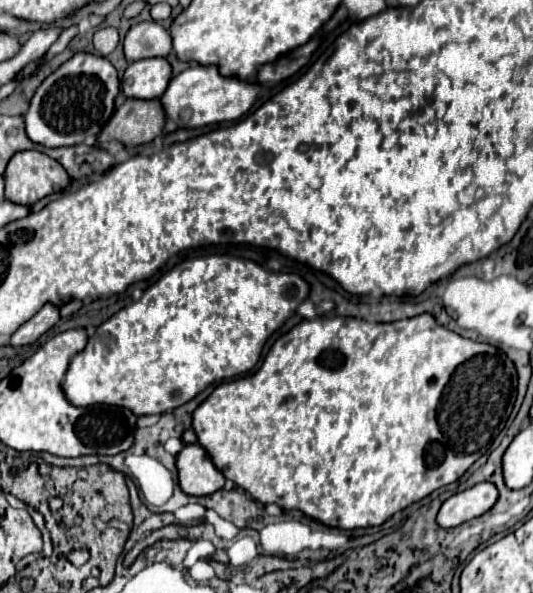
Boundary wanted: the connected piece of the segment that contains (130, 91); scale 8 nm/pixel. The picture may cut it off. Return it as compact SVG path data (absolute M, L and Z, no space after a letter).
M164 57L140 59L128 65L122 81L124 97L156 99L162 97L172 79L172 65Z

